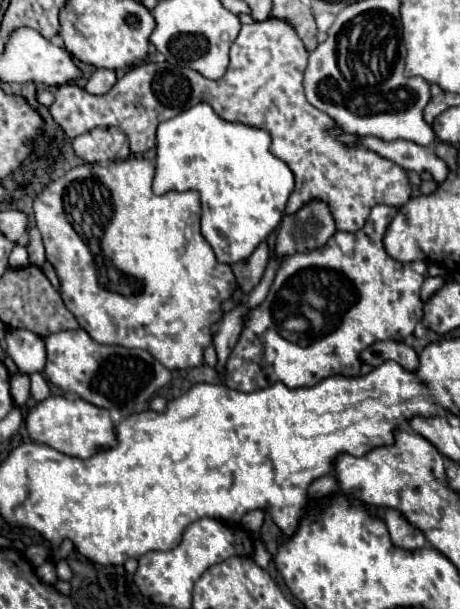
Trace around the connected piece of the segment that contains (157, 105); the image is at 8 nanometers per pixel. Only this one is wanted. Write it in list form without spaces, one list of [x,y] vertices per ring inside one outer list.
[[[270,17],[266,21],[242,25],[240,35],[230,49],[230,65],[222,79],[210,81],[190,67],[144,63],[120,77],[106,95],[90,95],[78,85],[60,85],[54,93],[56,101],[52,103],[50,113],[70,139],[88,133],[94,127],[114,125],[126,133],[132,153],[144,153],[156,145],[154,133],[158,123],[206,101],[224,121],[244,123],[270,133],[274,155],[280,157],[296,177],[286,215],[320,199],[328,203],[338,231],[356,233],[364,227],[374,205],[384,203],[402,207],[410,199],[412,187],[408,173],[390,159],[366,149],[362,143],[348,145],[338,141],[332,133],[336,127],[334,119],[316,111],[304,97],[302,77],[306,61],[308,51],[292,25],[284,19]]]

